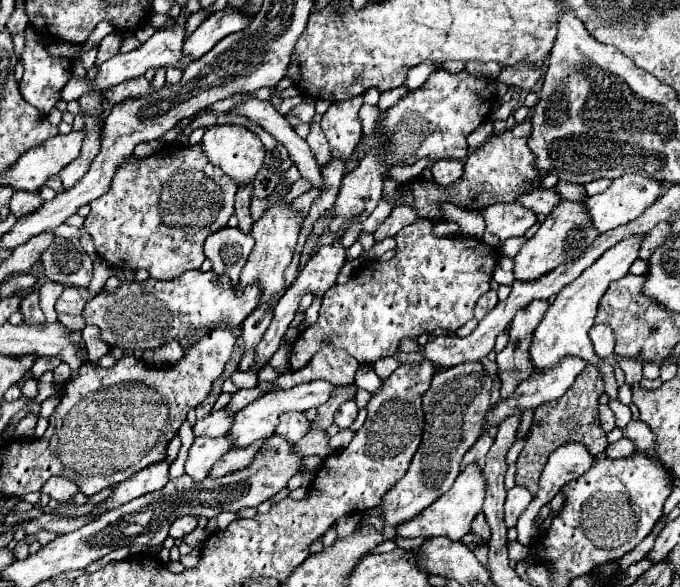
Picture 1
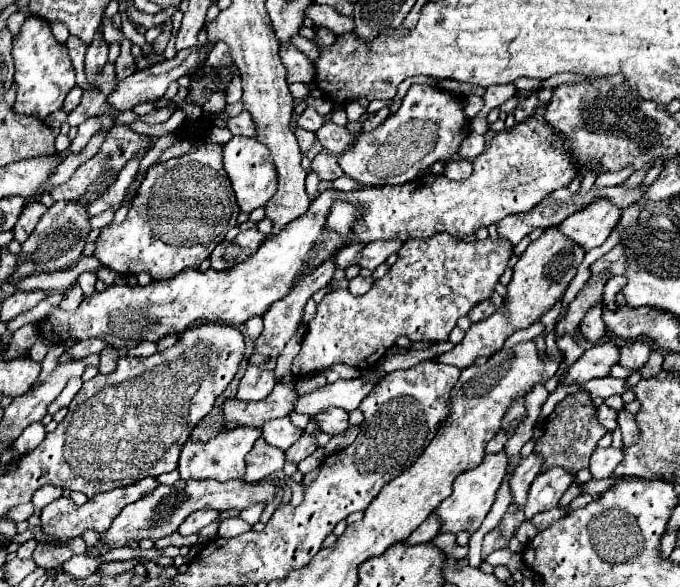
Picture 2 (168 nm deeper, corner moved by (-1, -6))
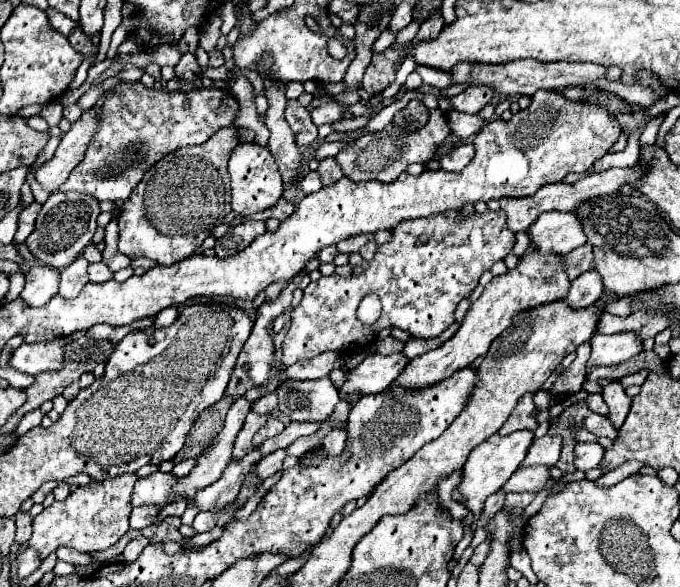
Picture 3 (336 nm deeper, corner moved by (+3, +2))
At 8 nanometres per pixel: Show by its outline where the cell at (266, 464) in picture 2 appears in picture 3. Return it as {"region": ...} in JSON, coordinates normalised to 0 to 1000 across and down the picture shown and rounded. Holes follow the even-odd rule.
{"region":[[[429,717],[426,724],[421,724],[421,731],[418,731],[409,744],[391,748],[388,758],[382,761],[382,768],[385,768],[385,775],[391,775],[391,772],[400,772],[400,768],[406,768],[406,765],[421,765],[421,761],[424,761],[429,751],[435,751],[438,744],[459,741],[459,738],[465,738],[468,731],[471,731],[471,721],[456,721],[456,717],[441,721],[441,717]]]}

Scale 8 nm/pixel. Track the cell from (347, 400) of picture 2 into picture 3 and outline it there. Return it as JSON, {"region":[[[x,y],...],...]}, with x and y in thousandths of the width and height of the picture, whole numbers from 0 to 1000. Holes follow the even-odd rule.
{"region":[[[591,598],[576,605],[550,601],[538,608],[524,629],[515,632],[506,659],[500,663],[500,680],[521,687],[526,683],[526,670],[529,673],[562,670],[597,629],[600,618],[603,615]]]}

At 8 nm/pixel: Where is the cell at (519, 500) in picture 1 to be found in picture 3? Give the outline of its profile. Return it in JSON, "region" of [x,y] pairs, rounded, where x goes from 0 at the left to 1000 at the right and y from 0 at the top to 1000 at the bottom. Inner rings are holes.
{"region":[[[800,741],[797,748],[785,748],[785,755],[776,765],[774,782],[768,785],[768,796],[791,792],[794,785],[812,796],[824,779],[824,765],[826,765],[826,744],[821,741]]]}

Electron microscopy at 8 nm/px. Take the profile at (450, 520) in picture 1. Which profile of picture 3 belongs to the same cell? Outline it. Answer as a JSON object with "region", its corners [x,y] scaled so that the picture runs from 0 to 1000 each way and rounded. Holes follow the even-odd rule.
{"region":[[[768,731],[768,734],[756,734],[750,741],[724,741],[721,748],[715,748],[709,758],[703,758],[685,792],[682,792],[682,809],[679,809],[679,823],[674,830],[674,836],[685,847],[685,864],[703,881],[709,864],[712,864],[712,850],[724,840],[729,840],[750,813],[753,806],[765,796],[768,782],[774,779],[776,772],[776,761],[785,748],[785,734],[776,734],[776,731]]]}

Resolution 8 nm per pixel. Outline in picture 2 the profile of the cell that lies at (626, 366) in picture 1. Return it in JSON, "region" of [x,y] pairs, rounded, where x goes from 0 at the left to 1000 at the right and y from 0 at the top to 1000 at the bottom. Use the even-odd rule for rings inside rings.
{"region":[[[932,581],[929,588],[918,588],[912,595],[912,622],[926,629],[926,632],[938,632],[956,608],[956,588],[947,581]]]}

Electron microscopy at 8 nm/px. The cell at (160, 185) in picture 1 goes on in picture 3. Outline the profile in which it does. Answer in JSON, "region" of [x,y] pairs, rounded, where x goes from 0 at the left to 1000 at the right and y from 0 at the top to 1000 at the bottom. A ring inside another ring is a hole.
{"region":[[[324,220],[303,247],[262,254],[262,261],[250,261],[250,267],[232,274],[174,366],[174,428],[191,441],[218,438],[232,451],[253,451],[279,438],[341,359],[332,281],[350,244],[350,223]]]}

